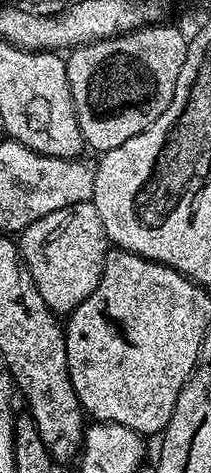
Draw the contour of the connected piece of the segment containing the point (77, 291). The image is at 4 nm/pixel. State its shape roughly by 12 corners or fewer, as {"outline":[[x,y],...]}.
{"outline":[[94,202],[33,220],[19,251],[57,316],[97,288],[109,243]]}

